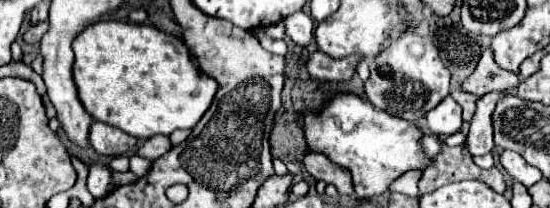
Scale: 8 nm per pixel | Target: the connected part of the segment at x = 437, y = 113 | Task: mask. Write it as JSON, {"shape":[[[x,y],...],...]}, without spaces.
{"shape":[[[449,95],[445,97],[439,107],[431,109],[431,113],[425,115],[427,119],[427,127],[431,133],[435,135],[441,135],[441,137],[447,137],[447,135],[453,135],[455,131],[461,129],[461,109],[459,109],[459,103]]]}

